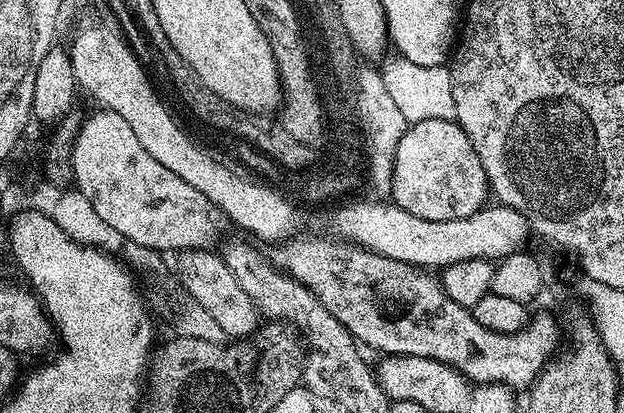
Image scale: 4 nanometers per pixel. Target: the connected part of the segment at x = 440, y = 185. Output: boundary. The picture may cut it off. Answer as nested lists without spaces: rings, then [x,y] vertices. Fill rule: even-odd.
[[[452,118],[419,120],[408,127],[394,156],[392,201],[423,220],[463,220],[490,201],[489,177],[465,129]]]

